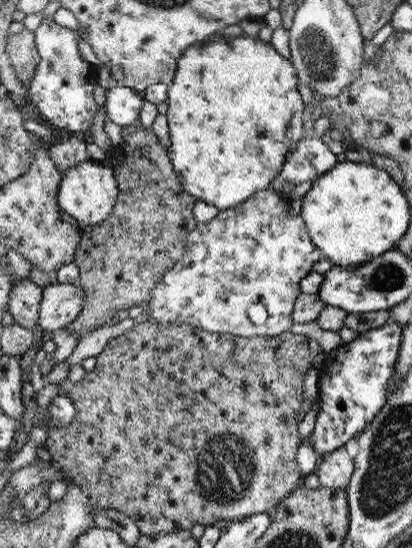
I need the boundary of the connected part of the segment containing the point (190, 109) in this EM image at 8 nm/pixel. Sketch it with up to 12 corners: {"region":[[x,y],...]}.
{"region":[[193,43],[167,92],[184,195],[230,209],[300,143],[292,61]]}

